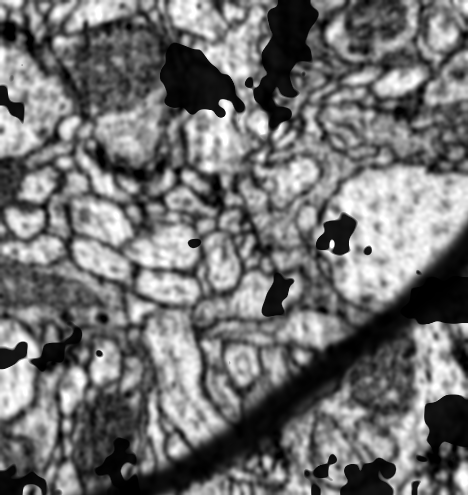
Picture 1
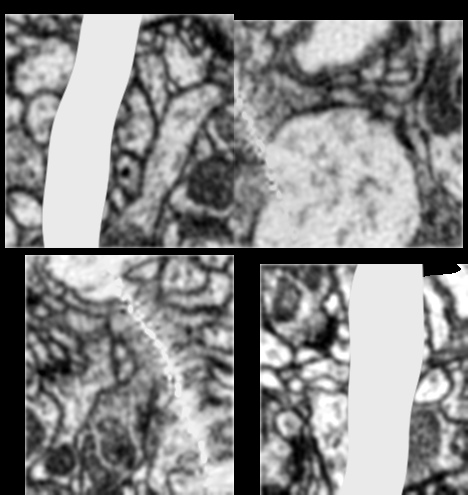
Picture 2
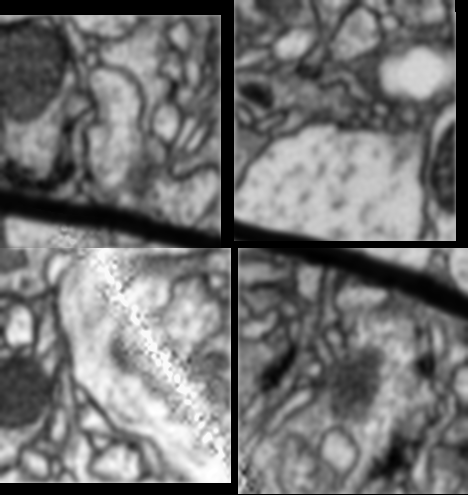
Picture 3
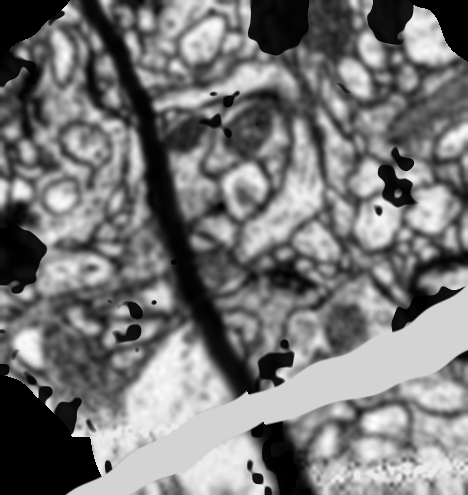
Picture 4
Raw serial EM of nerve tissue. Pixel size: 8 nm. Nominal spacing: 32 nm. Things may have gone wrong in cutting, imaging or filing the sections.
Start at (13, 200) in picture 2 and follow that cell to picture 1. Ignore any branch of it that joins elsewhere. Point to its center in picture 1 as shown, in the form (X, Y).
(106, 367)

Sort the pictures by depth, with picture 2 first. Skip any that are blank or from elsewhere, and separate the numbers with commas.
2, 4, 3, 1

